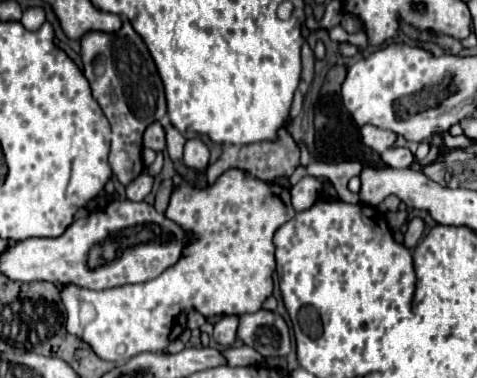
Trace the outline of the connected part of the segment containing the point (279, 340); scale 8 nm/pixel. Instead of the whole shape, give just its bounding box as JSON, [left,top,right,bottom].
[239,309,291,357]

